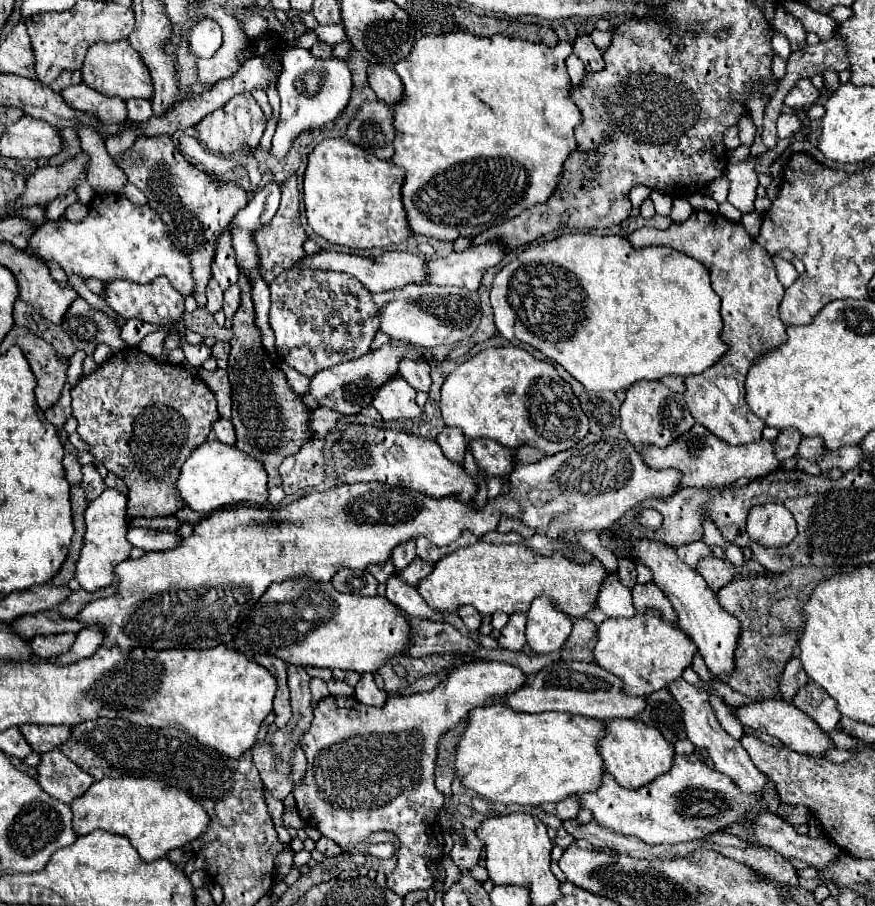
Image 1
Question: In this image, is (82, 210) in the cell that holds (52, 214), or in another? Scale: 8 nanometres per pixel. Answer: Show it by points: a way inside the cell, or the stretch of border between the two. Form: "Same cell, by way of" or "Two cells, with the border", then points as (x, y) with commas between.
Two cells, with the border (63, 218), (66, 209), (70, 207), (72, 203), (76, 203), (76, 201), (78, 201)

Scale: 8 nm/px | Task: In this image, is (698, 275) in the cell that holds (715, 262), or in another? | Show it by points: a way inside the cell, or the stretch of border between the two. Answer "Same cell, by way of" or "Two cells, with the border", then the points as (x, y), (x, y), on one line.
Two cells, with the border (653, 245), (671, 247), (673, 250), (684, 252), (706, 266), (710, 274), (712, 289), (721, 299), (720, 313), (723, 324)

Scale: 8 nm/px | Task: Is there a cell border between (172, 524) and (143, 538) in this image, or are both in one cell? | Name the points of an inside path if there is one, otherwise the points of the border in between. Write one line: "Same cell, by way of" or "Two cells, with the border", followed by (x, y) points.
Two cells, with the border (129, 528), (146, 528), (155, 529), (156, 531), (163, 532), (176, 532)

